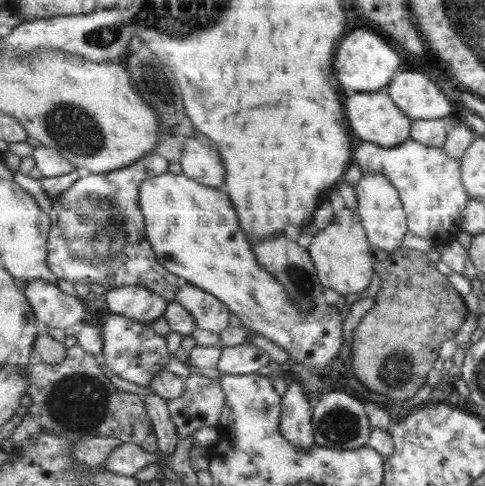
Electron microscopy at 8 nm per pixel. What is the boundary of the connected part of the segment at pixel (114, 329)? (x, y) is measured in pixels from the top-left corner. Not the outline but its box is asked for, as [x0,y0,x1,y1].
[101,312,171,387]

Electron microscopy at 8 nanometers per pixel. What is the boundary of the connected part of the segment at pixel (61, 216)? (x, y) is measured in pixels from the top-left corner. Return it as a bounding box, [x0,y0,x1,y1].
[49,152,186,302]

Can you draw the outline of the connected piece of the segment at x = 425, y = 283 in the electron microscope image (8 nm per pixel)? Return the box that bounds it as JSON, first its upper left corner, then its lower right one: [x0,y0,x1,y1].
[351,247,469,400]

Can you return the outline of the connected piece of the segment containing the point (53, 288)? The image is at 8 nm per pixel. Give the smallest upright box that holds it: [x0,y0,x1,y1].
[25,279,88,328]

